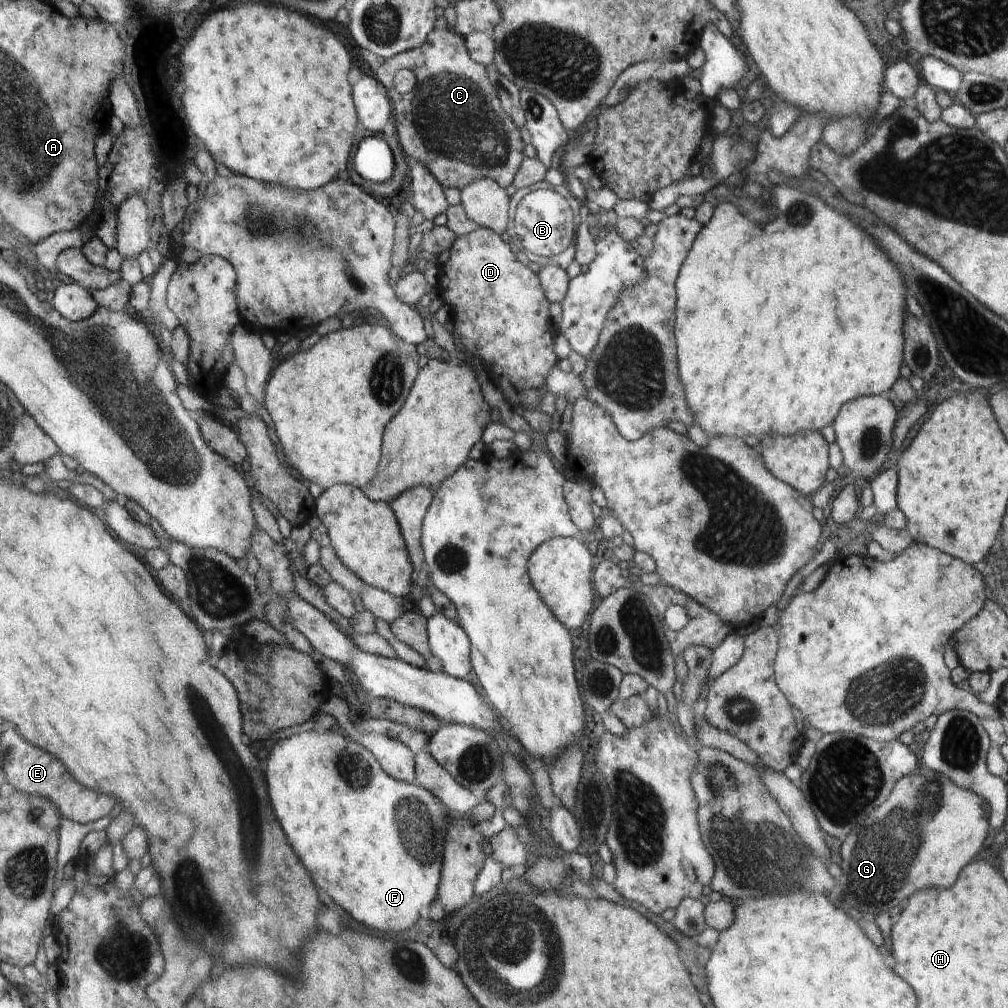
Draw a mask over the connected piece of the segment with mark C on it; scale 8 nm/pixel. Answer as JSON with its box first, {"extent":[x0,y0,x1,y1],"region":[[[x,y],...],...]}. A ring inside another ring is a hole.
{"extent":[375,29,524,189],"region":[[[434,29],[428,36],[428,42],[420,49],[405,51],[386,59],[375,73],[386,90],[390,90],[402,150],[418,165],[425,166],[443,188],[468,189],[478,179],[494,179],[499,185],[512,184],[512,178],[524,160],[520,132],[510,115],[502,110],[498,94],[488,82],[488,70],[483,64],[472,62],[462,37],[452,29]],[[401,68],[410,69],[416,76],[416,88],[405,94],[395,91],[393,85],[394,75]]]}

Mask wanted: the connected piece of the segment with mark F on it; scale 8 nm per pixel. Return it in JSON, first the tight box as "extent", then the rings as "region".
{"extent":[266,732,451,934],"region":[[[304,732],[298,736],[290,736],[286,740],[280,740],[268,758],[266,778],[270,778],[270,798],[274,798],[274,810],[278,810],[278,820],[282,826],[286,826],[286,834],[290,834],[290,846],[298,850],[298,856],[306,866],[310,866],[310,874],[314,874],[314,882],[318,882],[318,888],[322,888],[336,904],[340,904],[354,920],[362,922],[368,928],[384,930],[402,934],[410,930],[418,922],[420,908],[428,908],[432,900],[436,898],[438,884],[440,884],[440,870],[443,864],[443,851],[446,850],[447,829],[451,818],[449,808],[429,790],[420,785],[411,785],[392,778],[377,761],[377,757],[363,747],[361,743],[346,740],[338,732],[330,734],[316,734],[316,732]]]}

